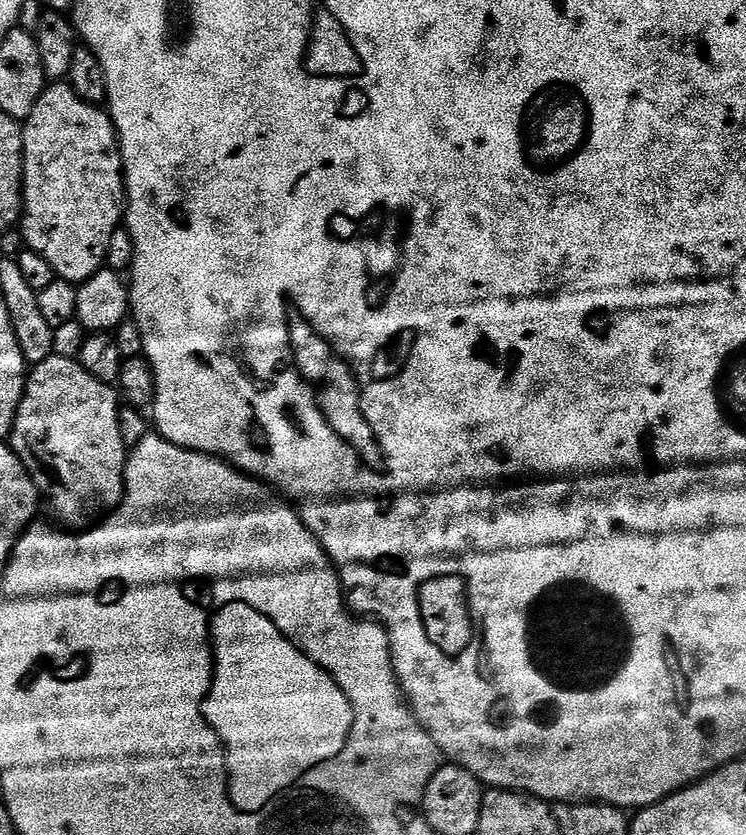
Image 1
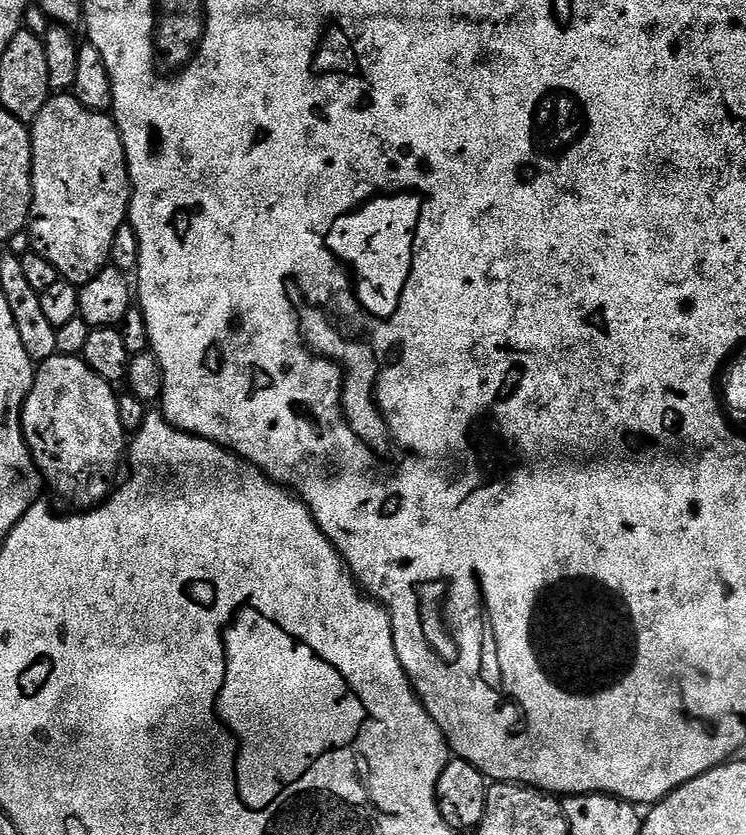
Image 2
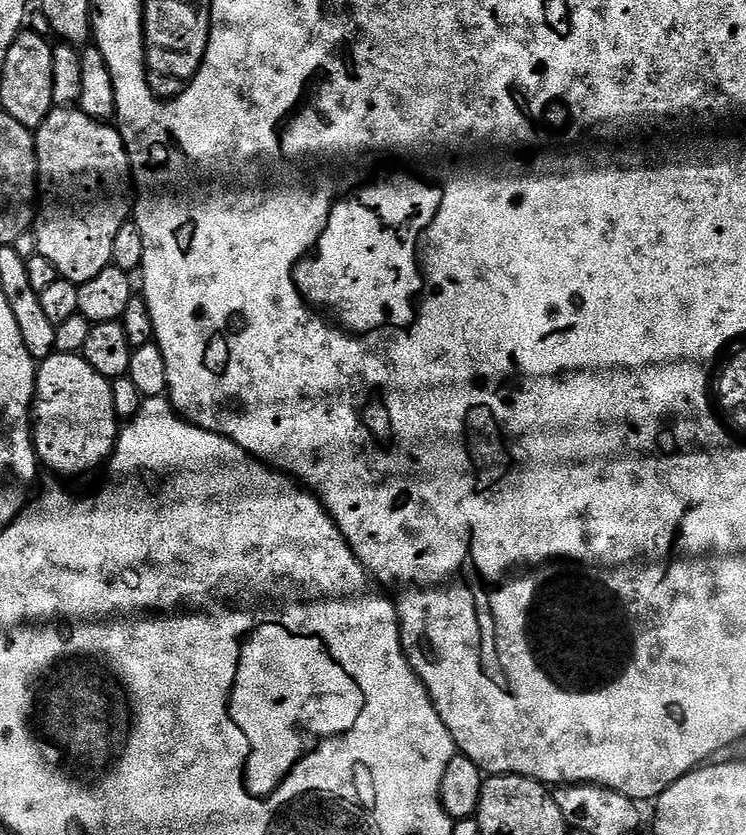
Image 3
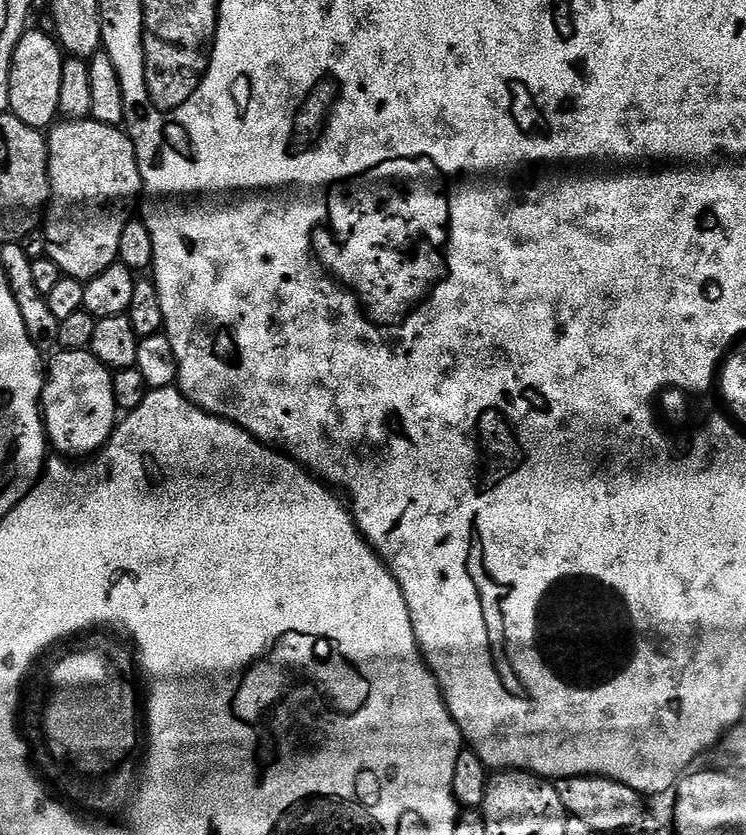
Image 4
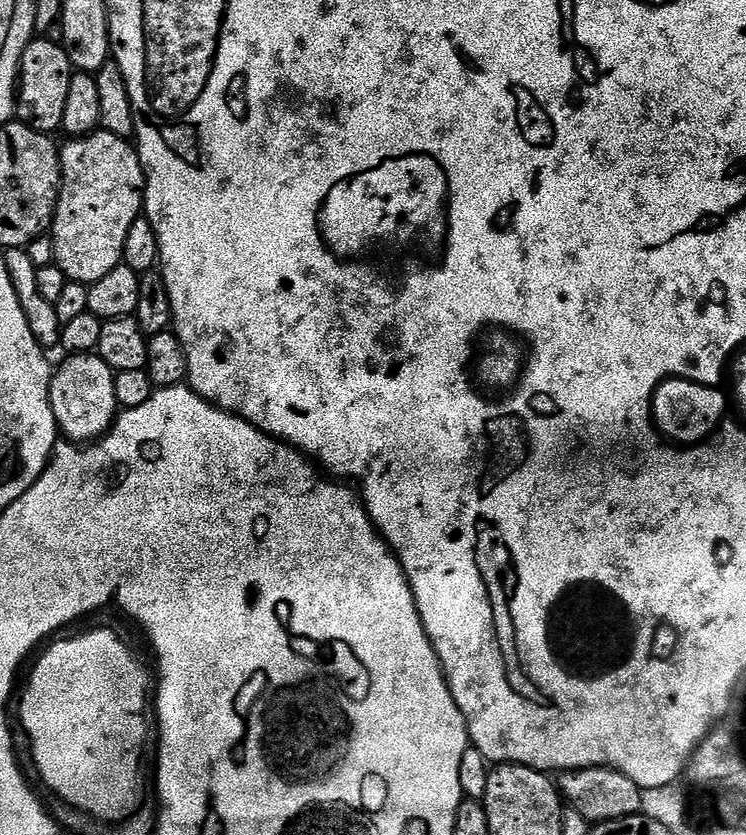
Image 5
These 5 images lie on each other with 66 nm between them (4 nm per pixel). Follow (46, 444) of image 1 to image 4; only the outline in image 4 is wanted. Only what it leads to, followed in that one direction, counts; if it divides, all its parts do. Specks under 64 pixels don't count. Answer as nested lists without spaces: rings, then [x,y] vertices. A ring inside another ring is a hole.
[[[57,351],[46,368],[44,392],[40,406],[48,443],[65,457],[88,458],[100,451],[118,423],[118,409],[114,402],[113,373],[92,356],[91,351]]]

